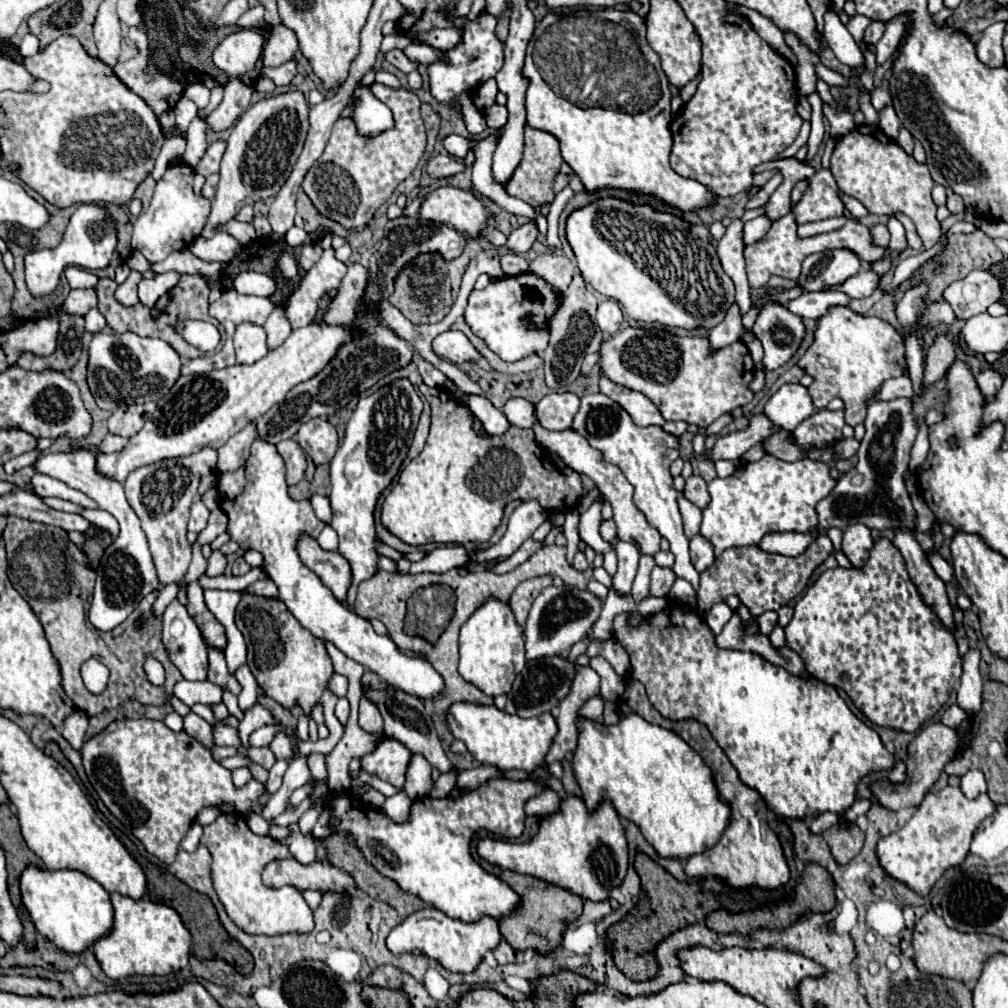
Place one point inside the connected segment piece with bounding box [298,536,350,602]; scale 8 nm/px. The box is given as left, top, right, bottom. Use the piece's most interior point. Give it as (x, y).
(332, 569)

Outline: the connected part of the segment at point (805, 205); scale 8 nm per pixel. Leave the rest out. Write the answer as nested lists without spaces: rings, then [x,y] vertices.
[[[820,170],[812,178],[808,178],[810,186],[798,206],[794,208],[796,222],[814,222],[832,216],[840,216],[844,212],[844,204],[838,198],[838,186],[830,170]]]

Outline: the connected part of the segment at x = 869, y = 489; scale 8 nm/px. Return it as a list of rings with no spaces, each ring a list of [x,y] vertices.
[[[896,398],[890,402],[872,402],[868,406],[868,416],[864,420],[866,426],[866,436],[862,438],[860,450],[858,450],[858,464],[854,466],[854,470],[848,476],[842,476],[836,484],[836,488],[824,498],[820,500],[820,504],[816,506],[818,512],[818,528],[820,530],[828,530],[830,526],[836,526],[840,530],[844,530],[850,524],[864,524],[868,528],[876,528],[876,530],[884,530],[884,528],[910,528],[914,530],[914,508],[912,502],[908,498],[902,474],[908,468],[908,460],[910,460],[910,448],[914,444],[918,426],[916,426],[916,416],[912,412],[912,402],[908,398]]]

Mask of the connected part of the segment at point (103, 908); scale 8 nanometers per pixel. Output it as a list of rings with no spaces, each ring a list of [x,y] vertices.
[[[28,866],[20,876],[22,902],[36,930],[64,952],[82,952],[112,928],[112,904],[102,884],[78,870],[48,870]]]

